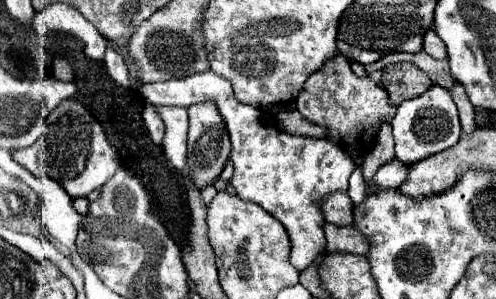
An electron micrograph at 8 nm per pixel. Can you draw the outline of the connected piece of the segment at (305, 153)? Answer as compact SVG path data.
M210 70L204 73L193 74L187 78L179 78L179 80L171 80L171 82L153 82L153 84L143 84L139 88L141 96L149 102L149 104L161 104L155 106L155 110L159 112L161 120L165 122L165 140L163 140L163 150L167 160L175 166L175 168L185 168L185 126L177 126L177 108L173 106L183 106L189 108L193 104L201 104L201 102L213 102L215 106L219 106L221 118L225 122L225 128L229 132L229 140L231 140L231 156L229 160L233 162L233 176L231 176L231 186L235 188L237 196L241 200L249 200L259 204L265 212L269 212L271 216L275 216L287 230L289 238L291 238L291 250L321 250L319 256L326 253L325 236L321 232L321 222L325 222L323 214L321 214L321 200L325 194L329 192L347 192L349 188L349 176L355 170L353 160L349 158L349 154L345 152L345 148L341 144L335 144L327 138L309 138L309 136L293 136L287 132L281 132L277 126L265 126L265 110L241 104L235 100L233 90L229 86L229 80L225 80L223 76Z

